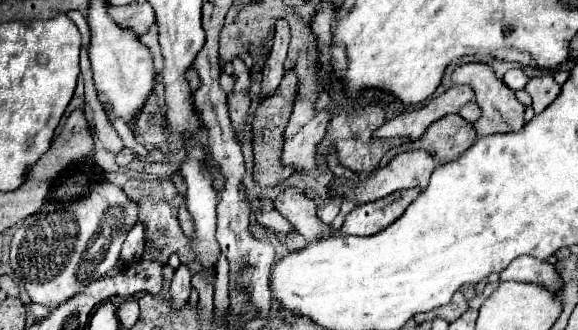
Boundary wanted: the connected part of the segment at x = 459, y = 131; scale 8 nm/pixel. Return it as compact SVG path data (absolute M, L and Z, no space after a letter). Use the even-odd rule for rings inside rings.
M452 114L440 118L436 124L432 124L422 138L402 144L396 148L398 152L410 152L410 150L426 150L432 154L438 162L450 162L456 156L460 156L466 148L470 148L476 140L476 130L470 122L466 122L462 116Z

